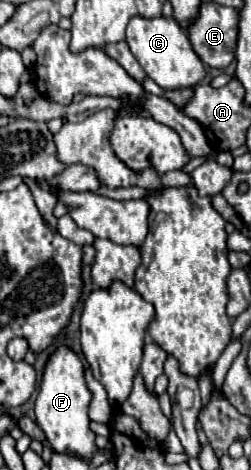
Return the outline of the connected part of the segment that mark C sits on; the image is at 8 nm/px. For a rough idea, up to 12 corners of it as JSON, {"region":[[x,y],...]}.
{"region":[[134,17],[126,43],[162,89],[206,75],[186,31],[170,17]]}

